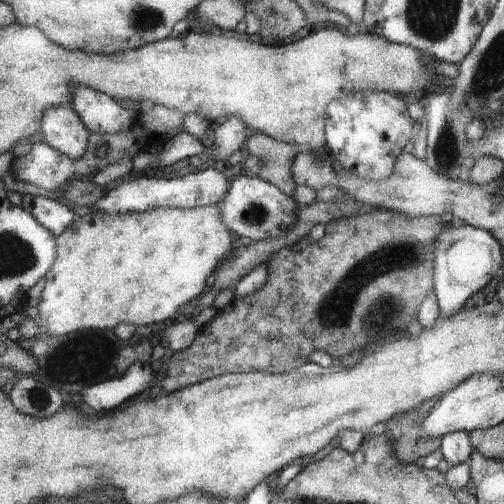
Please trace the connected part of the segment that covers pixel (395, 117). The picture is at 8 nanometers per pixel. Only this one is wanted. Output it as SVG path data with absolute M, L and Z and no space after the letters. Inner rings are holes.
M350 91L344 95L344 100L336 100L336 116L334 102L332 108L328 108L326 149L344 168L361 179L379 181L390 175L395 160L412 137L412 120L406 104L396 93Z

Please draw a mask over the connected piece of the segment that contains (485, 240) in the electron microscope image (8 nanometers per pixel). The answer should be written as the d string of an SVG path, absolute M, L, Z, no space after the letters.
M455 222L441 233L436 250L435 294L439 316L444 320L453 317L468 300L496 278L503 266L500 243L487 230Z

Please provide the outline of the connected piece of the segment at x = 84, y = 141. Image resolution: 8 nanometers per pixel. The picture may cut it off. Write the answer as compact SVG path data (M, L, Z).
M68 103L46 111L43 124L46 142L73 159L85 155L91 131L80 113Z

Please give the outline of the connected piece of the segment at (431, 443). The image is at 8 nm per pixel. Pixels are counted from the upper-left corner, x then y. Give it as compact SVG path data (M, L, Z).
M438 395L425 400L420 406L399 412L388 421L386 431L395 438L395 451L400 461L414 463L420 456L439 449L441 438L421 435L421 424L441 398Z

